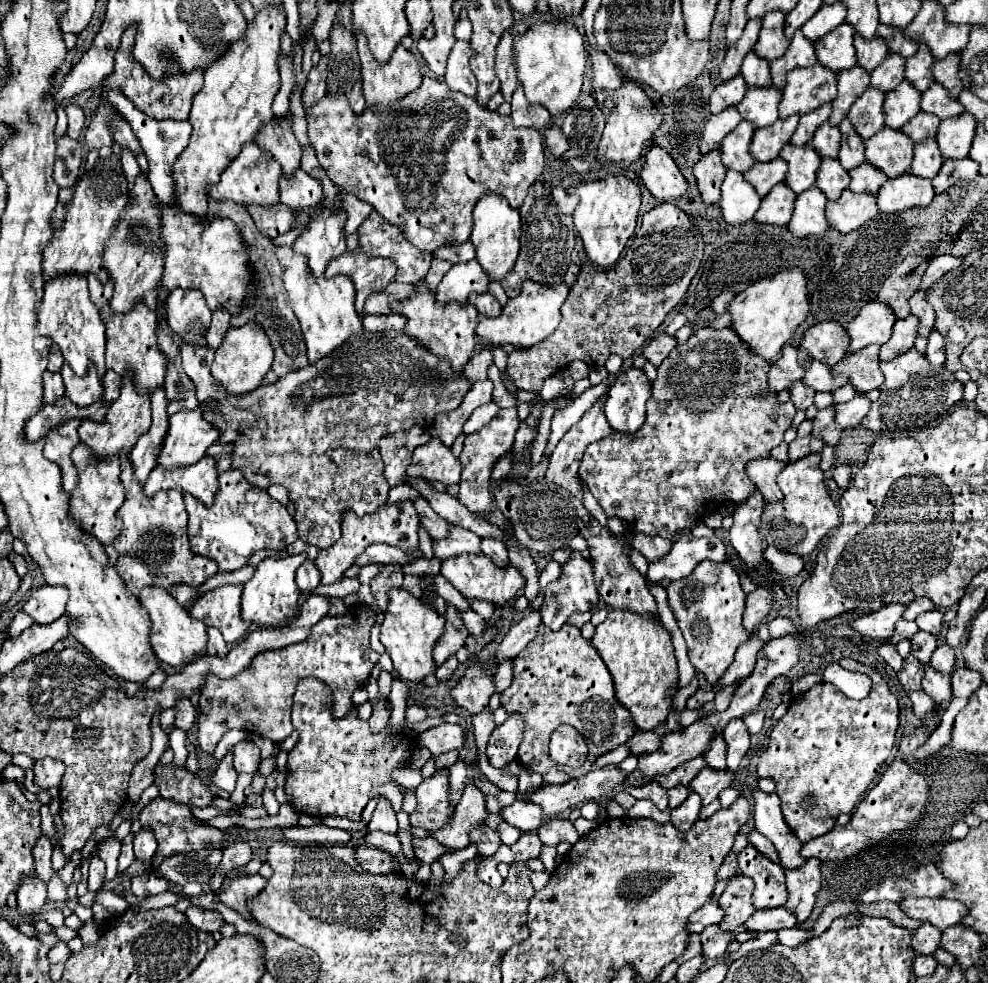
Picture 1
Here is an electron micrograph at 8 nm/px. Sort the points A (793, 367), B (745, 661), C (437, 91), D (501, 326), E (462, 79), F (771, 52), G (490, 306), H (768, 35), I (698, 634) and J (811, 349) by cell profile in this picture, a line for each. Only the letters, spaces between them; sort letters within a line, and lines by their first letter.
A
B
C
D
E
F H
G
I
J

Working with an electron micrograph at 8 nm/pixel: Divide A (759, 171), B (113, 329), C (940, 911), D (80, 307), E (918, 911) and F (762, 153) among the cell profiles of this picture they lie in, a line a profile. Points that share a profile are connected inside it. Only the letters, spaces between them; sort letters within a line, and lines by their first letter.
A
B
C E
D
F

